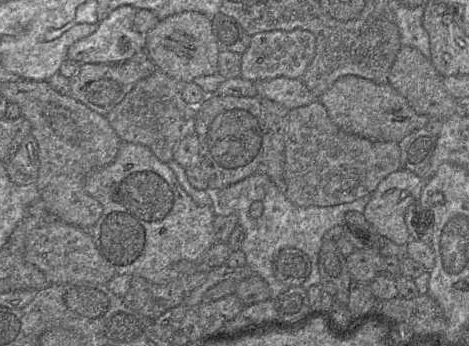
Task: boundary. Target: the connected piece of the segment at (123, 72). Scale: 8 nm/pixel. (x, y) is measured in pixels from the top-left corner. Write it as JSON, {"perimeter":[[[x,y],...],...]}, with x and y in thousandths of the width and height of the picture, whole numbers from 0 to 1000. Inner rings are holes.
{"perimeter":[[[311,145],[281,168],[247,185],[173,185],[149,228],[149,277],[194,318],[226,335],[284,257],[290,240],[335,202]]]}

